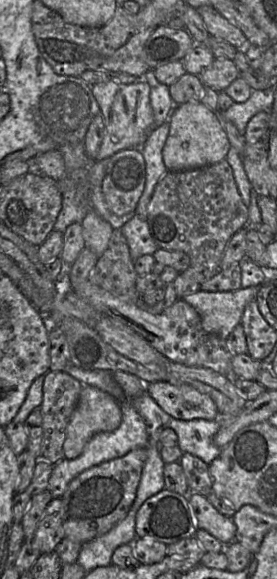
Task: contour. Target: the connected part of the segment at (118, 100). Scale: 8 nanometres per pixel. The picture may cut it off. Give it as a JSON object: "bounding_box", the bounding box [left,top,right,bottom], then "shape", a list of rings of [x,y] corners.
{"bounding_box":[91,79,155,161],"shape":[[[139,79],[132,84],[108,81],[91,87],[105,125],[105,135],[94,161],[110,158],[124,149],[140,148],[155,128],[150,103],[150,87],[146,80]]]}

